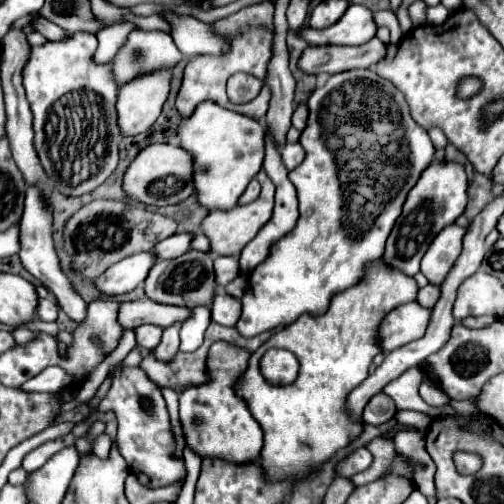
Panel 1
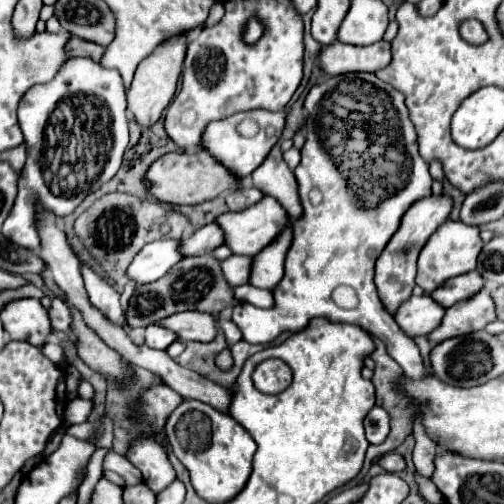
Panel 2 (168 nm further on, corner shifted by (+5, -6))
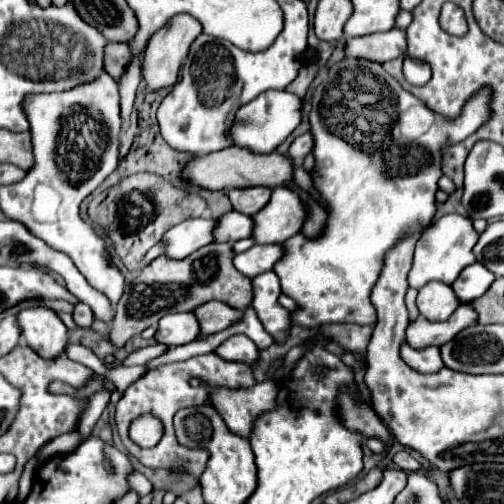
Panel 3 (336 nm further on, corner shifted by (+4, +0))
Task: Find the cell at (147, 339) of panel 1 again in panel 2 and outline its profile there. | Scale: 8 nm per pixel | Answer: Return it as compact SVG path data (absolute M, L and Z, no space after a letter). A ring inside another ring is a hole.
M154 325L154 327L146 327L146 345L152 349L166 349L170 343L174 343L178 339L178 335L174 335L174 331L162 327L162 325Z

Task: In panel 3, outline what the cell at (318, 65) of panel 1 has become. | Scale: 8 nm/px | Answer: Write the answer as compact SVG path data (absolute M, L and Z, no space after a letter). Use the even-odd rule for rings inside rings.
M391 29L385 33L373 33L373 35L357 37L357 39L347 39L345 57L385 63L385 61L391 61L403 55L405 47L407 47L405 31Z

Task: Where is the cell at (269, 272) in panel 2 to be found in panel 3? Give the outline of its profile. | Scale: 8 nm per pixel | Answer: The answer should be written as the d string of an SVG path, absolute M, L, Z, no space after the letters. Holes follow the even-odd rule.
M267 271L263 275L253 277L251 283L255 295L251 305L255 307L257 317L261 319L265 329L275 337L275 341L283 341L291 327L291 319L289 311L277 303L277 297L281 295L279 277L273 271Z

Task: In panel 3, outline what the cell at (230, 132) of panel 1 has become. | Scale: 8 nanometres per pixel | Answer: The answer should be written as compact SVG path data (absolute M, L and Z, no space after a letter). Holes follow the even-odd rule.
M265 91L235 113L231 125L233 145L251 149L251 153L271 153L275 151L301 123L301 99L289 91Z

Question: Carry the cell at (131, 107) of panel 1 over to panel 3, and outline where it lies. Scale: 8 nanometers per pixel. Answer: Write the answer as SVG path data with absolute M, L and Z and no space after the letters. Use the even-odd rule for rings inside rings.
M177 15L151 37L147 51L145 51L145 59L143 59L143 79L147 83L147 91L171 89L177 83L181 61L189 53L189 47L199 33L201 33L201 25L197 19L189 15Z

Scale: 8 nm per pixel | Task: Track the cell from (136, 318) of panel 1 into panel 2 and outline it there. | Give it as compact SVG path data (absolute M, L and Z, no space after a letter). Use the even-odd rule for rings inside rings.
M182 311L178 315L166 317L160 325L170 327L180 339L186 341L200 341L200 343L210 343L216 333L218 333L218 317L210 313L200 313L200 311Z

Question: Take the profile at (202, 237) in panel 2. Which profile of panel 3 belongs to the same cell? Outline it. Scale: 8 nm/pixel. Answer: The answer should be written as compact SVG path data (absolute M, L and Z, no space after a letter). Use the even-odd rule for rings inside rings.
M229 211L217 219L213 229L213 241L233 243L245 237L251 237L251 229L253 229L253 221L249 215L243 215L239 211Z

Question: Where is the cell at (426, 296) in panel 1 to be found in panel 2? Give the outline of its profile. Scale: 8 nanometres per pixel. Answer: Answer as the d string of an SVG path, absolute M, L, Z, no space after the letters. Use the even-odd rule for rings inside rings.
M470 271L466 275L458 275L458 277L450 279L450 283L444 283L442 287L438 287L438 291L434 291L432 299L438 299L438 303L442 303L442 307L452 307L454 303L474 297L484 285L486 285L486 281L482 279L482 275L478 275L476 271Z

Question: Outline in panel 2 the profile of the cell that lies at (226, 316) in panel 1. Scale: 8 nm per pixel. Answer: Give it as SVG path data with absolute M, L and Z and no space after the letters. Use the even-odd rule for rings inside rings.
M218 321L218 325L220 325L220 329L224 331L224 335L226 335L226 341L230 343L230 345L234 345L234 343L238 343L240 339L242 339L242 333L238 331L238 327L232 323L232 321Z

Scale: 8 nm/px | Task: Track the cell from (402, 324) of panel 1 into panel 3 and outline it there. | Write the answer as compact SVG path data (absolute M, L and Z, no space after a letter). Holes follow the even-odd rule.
M431 281L419 289L417 307L419 313L429 321L445 321L459 307L459 299L449 285Z

